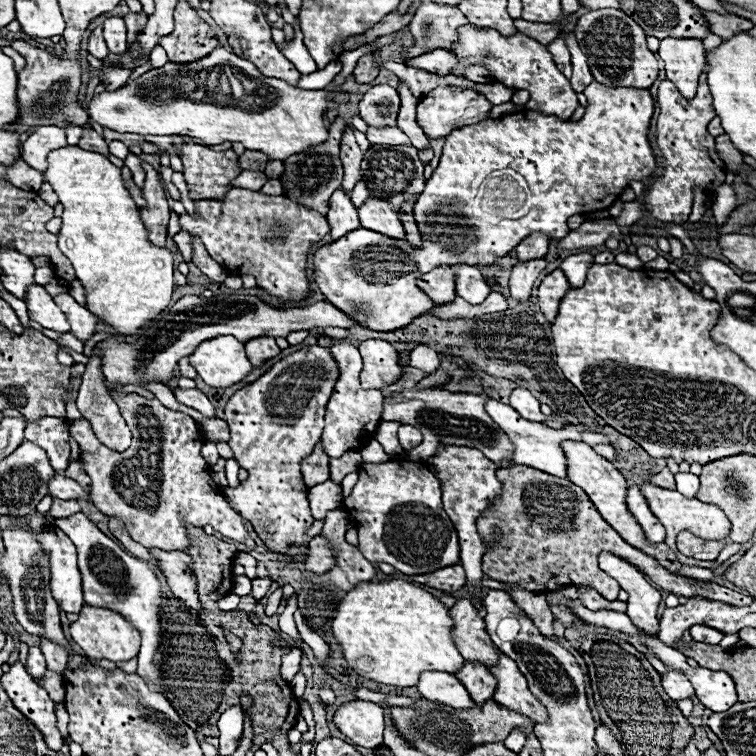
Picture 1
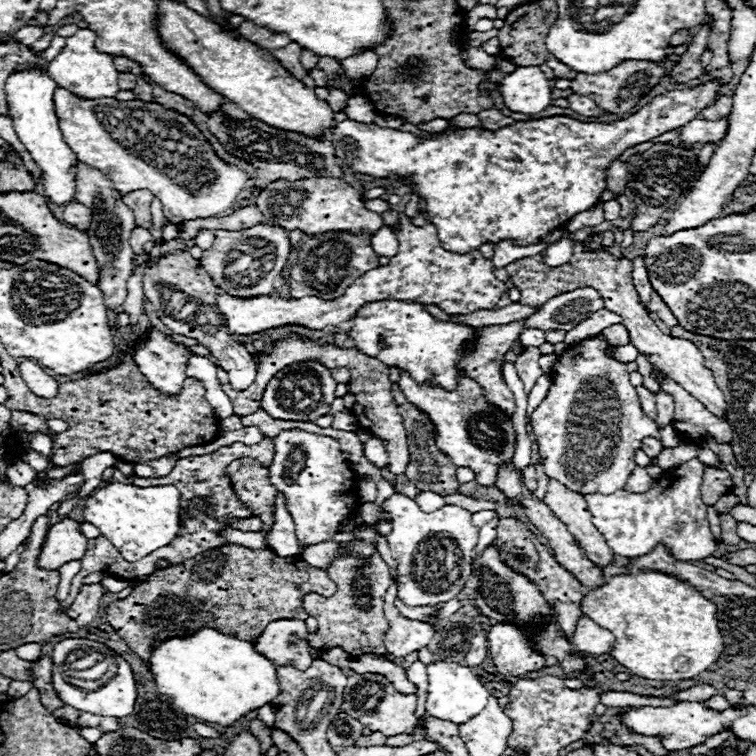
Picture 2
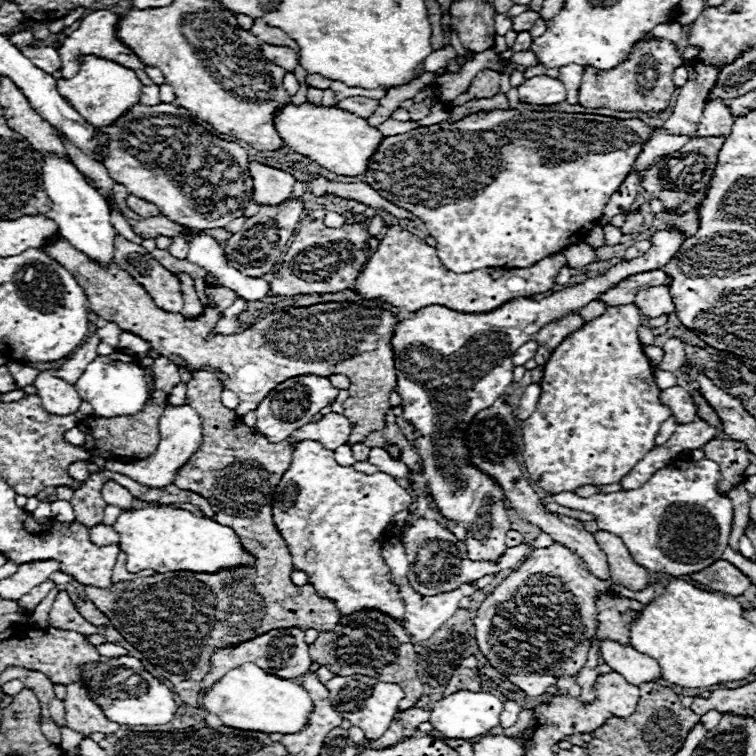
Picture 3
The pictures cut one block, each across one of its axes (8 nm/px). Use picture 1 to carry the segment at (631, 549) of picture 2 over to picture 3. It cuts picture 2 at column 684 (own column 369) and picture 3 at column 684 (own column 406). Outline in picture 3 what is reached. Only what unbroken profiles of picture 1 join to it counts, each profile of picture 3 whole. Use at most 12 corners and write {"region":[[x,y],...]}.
{"region":[[674,462],[638,490],[560,492],[646,570],[720,560],[734,510],[716,462]]}

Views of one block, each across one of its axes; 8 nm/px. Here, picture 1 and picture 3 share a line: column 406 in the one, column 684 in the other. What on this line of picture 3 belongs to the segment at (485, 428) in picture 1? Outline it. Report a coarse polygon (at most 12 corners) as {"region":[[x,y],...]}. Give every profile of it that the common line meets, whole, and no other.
{"region":[[684,388],[662,390],[660,400],[678,424],[698,418],[692,396]]}

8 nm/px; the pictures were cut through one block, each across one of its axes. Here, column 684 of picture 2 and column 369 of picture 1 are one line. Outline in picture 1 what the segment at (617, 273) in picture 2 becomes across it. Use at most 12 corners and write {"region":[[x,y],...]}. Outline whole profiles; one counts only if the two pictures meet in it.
{"region":[[384,340],[358,346],[362,388],[382,390],[404,374],[398,352]]}

